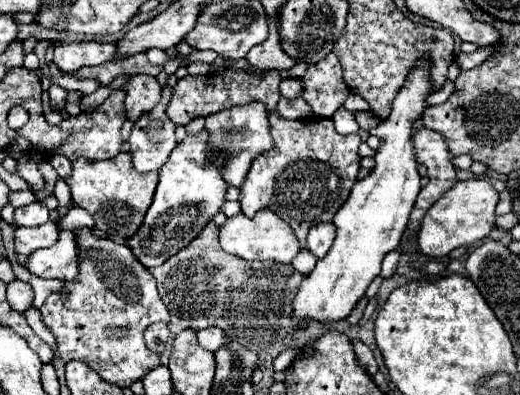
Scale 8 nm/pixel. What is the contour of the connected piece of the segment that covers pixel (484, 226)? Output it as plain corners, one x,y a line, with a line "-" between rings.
487,180
457,182
423,216
419,234
417,234
419,252
431,258
441,258
463,244
477,246
495,228
497,200
499,200
499,194

